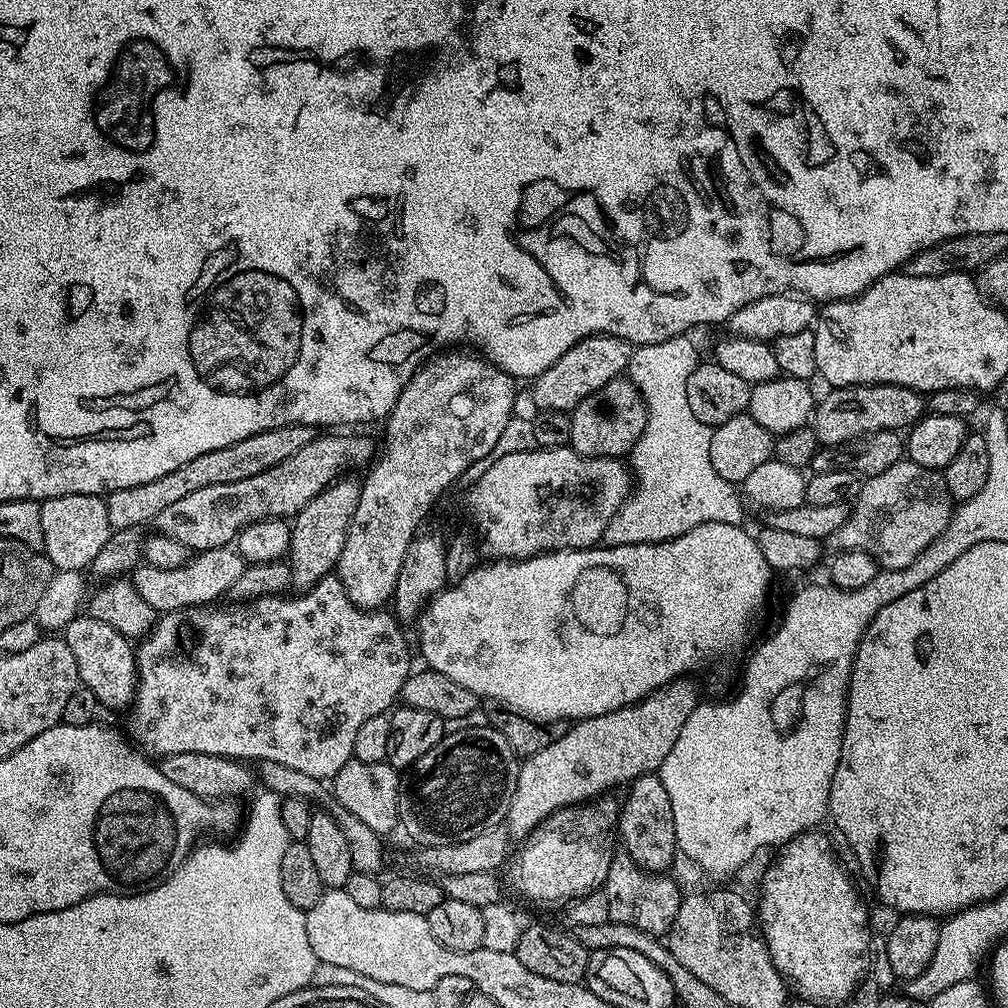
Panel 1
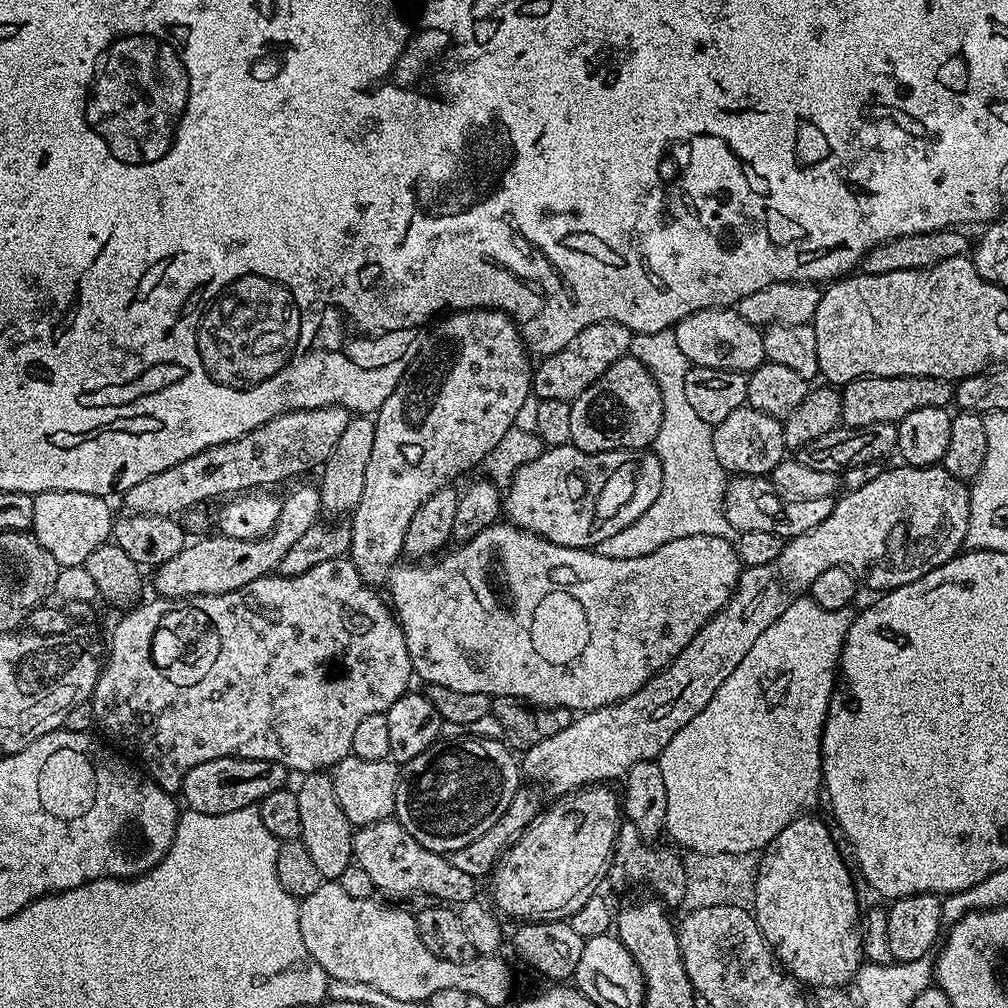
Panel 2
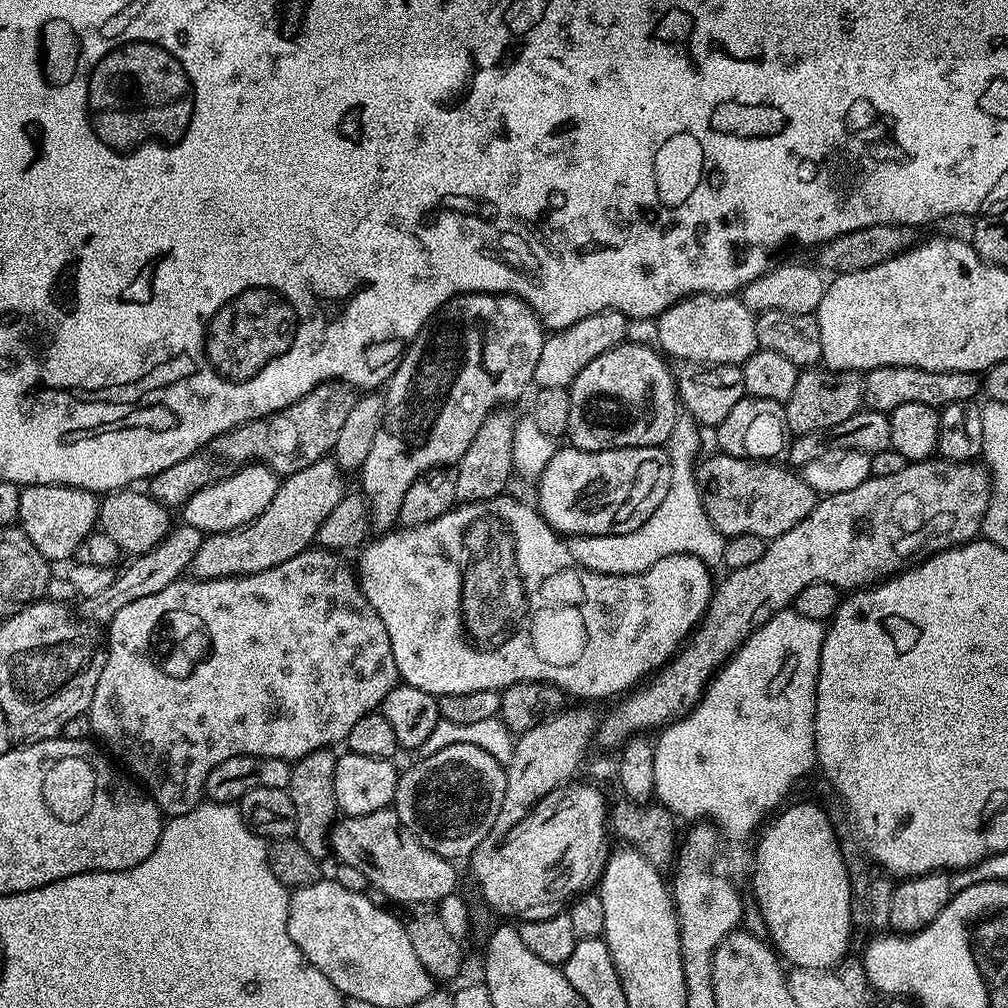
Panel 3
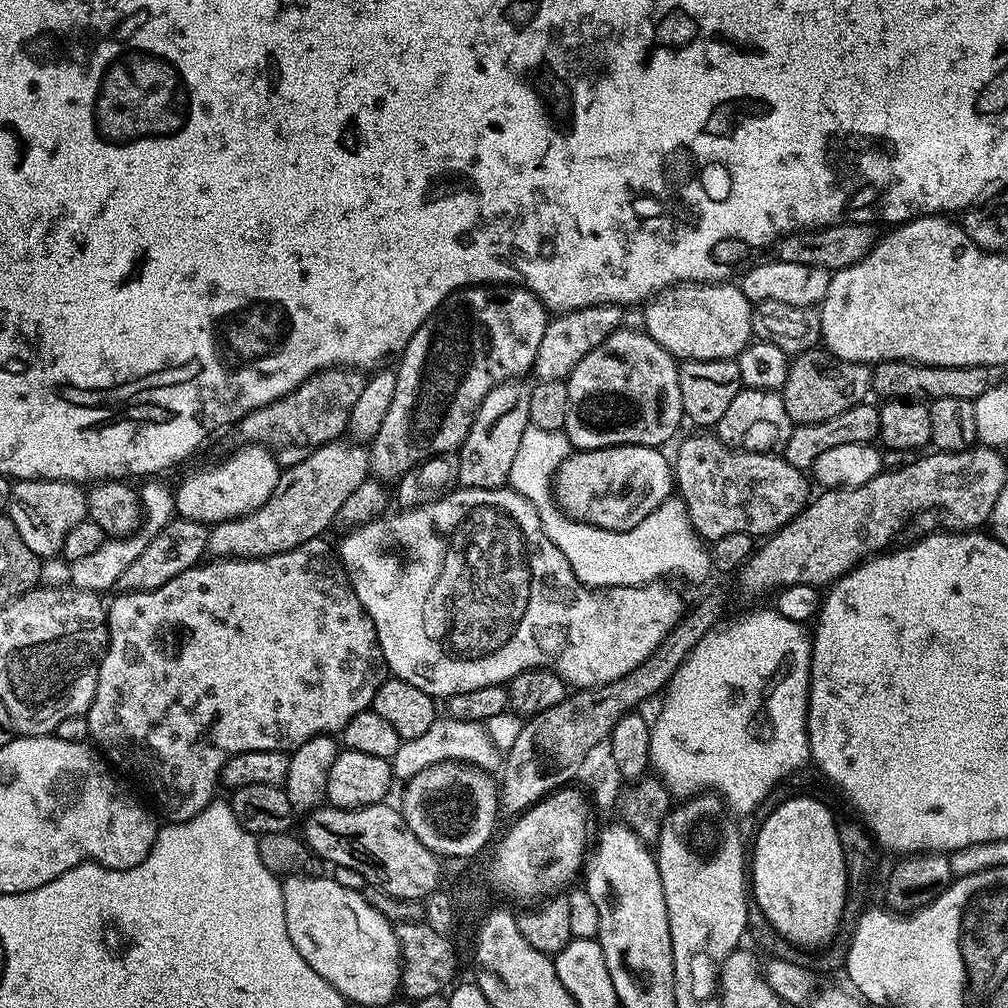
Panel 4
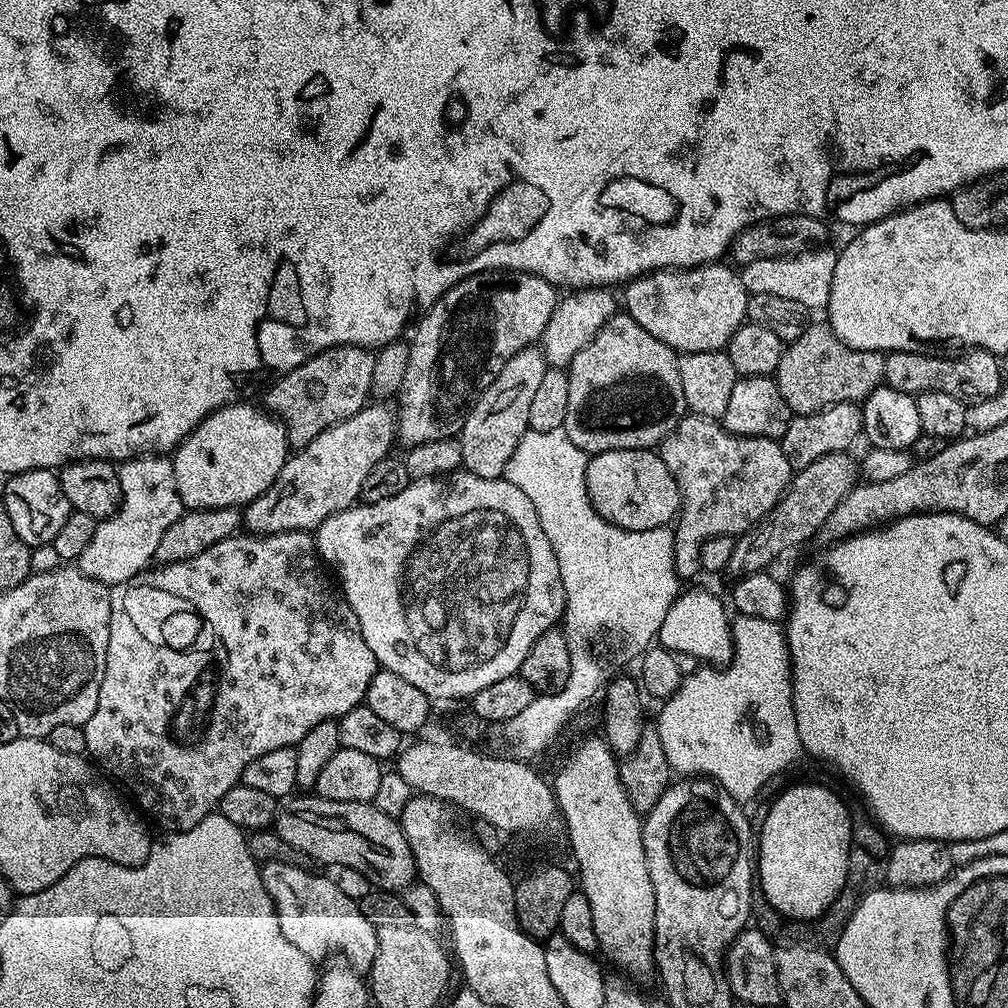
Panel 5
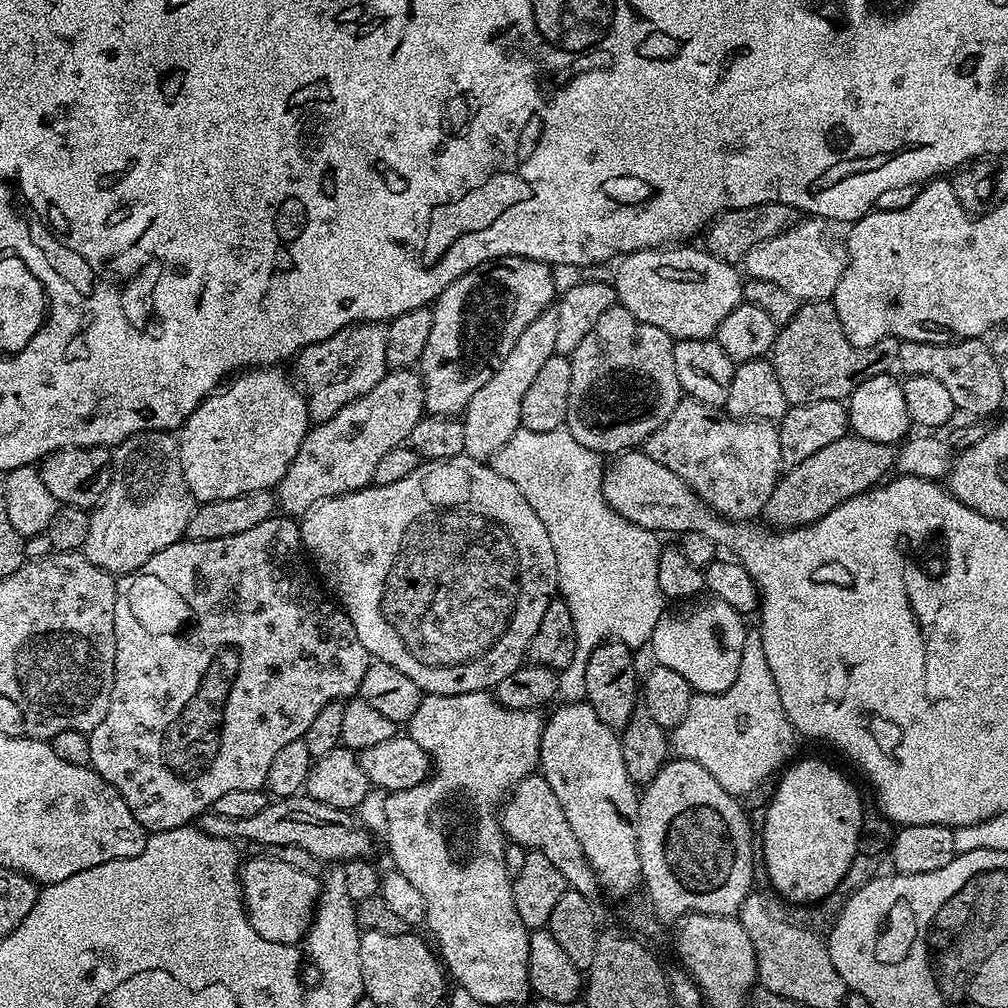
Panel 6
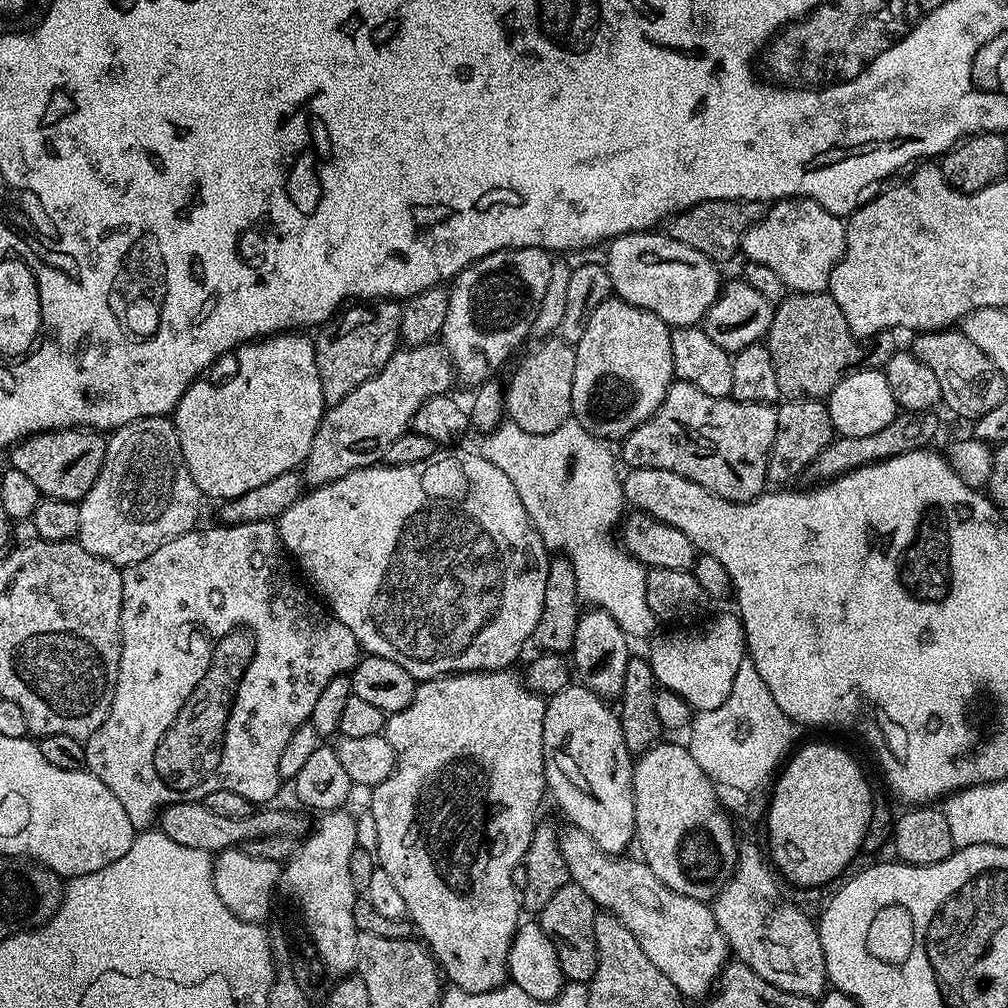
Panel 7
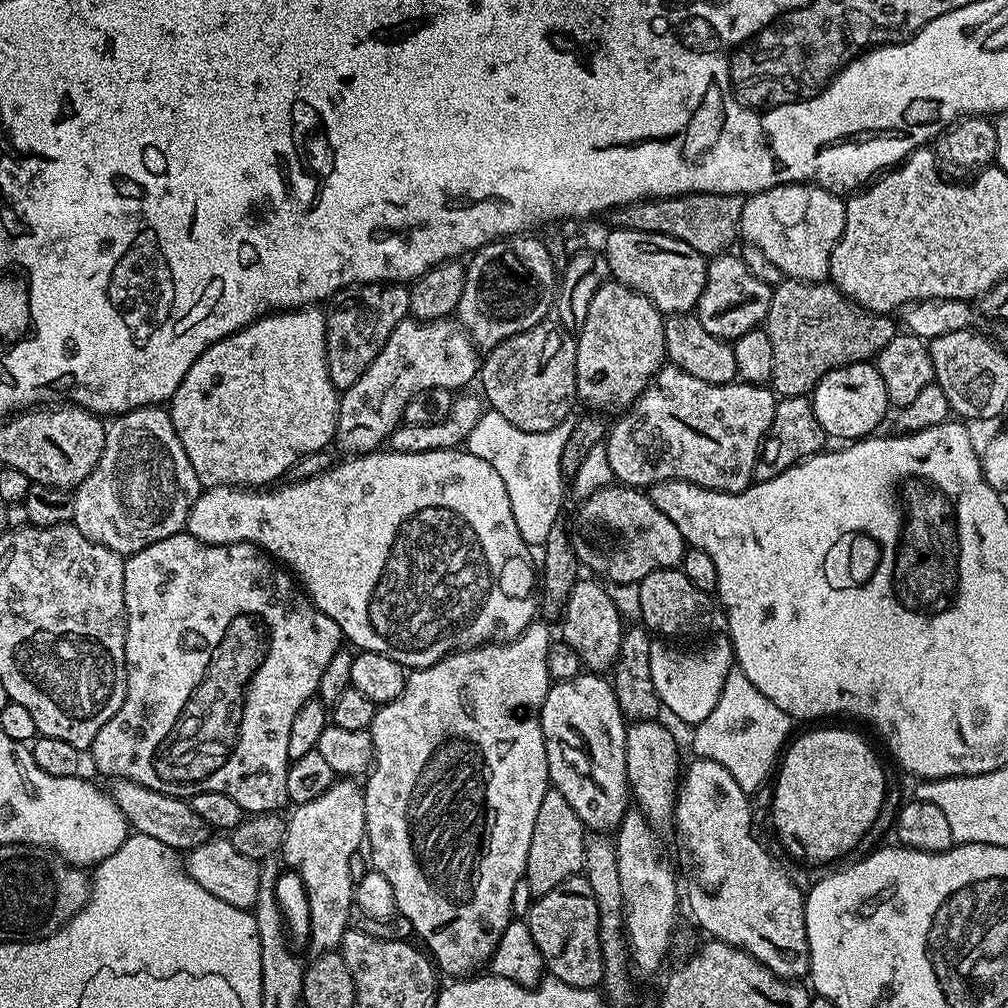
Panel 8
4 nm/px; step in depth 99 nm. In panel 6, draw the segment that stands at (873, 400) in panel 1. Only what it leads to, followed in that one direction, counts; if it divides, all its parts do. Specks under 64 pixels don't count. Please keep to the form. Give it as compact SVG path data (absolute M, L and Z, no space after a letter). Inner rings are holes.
M980 338L953 340L950 344L902 340L898 346L896 362L904 376L924 374L942 382L942 386L950 390L950 398L954 398L957 409L969 412L974 418L986 418L984 416L998 411L1006 396L1006 389L1002 386L1002 374L998 374L998 362L994 362L991 347Z

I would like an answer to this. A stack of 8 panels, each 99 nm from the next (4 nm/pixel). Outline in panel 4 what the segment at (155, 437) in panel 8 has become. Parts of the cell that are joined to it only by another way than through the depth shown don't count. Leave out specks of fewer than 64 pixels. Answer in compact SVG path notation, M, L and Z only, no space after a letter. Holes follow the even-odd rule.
M152 478L139 485L140 507L142 509L142 519L140 527L130 536L118 536L106 538L98 550L93 550L87 558L78 558L71 561L72 582L71 587L90 590L101 594L107 593L107 588L115 589L120 583L122 573L124 573L146 546L150 546L150 538L158 534L158 530L166 527L174 519L176 510L176 497L171 487L167 488L164 484L159 484L159 479Z

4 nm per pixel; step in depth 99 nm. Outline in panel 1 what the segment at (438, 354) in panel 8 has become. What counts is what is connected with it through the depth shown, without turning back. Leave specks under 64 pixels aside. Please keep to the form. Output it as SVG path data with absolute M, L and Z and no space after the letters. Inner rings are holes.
M235 547L211 548L193 555L182 566L174 570L158 570L154 566L141 563L131 573L132 584L146 598L146 602L157 614L177 612L183 608L202 608L217 603L219 596L227 597L231 593L234 582L242 578L246 561Z

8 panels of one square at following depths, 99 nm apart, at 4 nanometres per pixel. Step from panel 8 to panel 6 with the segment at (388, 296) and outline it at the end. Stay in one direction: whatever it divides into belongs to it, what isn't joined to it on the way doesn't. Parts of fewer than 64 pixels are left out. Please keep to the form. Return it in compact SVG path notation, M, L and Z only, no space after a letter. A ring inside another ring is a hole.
M380 322L352 324L349 328L343 328L330 334L330 338L314 342L296 353L294 357L294 365L296 364L294 380L304 394L304 401L308 407L308 419L312 424L321 424L334 418L334 414L338 414L338 410L342 410L362 394L374 390L374 386L378 386L378 382L382 382L382 378L388 375L390 369L386 362L387 333L387 327Z

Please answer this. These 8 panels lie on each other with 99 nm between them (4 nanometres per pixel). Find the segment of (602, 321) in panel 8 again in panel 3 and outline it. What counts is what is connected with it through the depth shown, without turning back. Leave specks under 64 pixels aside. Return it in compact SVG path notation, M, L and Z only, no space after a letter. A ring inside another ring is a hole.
M625 342L598 354L570 386L570 422L566 433L571 447L587 452L619 448L659 448L667 445L678 419L676 376L668 369L669 361L655 347Z

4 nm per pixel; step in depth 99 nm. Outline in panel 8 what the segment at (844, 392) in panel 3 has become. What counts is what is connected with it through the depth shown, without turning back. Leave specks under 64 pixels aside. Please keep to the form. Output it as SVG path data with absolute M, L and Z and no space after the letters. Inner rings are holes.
M785 278L775 285L772 289L772 297L770 298L770 310L768 311L768 318L766 321L766 331L770 338L770 346L774 350L774 370L772 371L771 389L776 393L777 397L783 398L785 396L808 396L812 389L815 388L816 383L822 379L830 370L841 368L847 364L863 364L871 361L882 350L882 346L886 346L886 342L890 342L890 338L894 338L898 334L898 324L892 321L893 317L888 314L877 314L874 312L867 312L859 304L853 304L847 296L840 293L839 288L831 282L813 282L810 280L793 280Z

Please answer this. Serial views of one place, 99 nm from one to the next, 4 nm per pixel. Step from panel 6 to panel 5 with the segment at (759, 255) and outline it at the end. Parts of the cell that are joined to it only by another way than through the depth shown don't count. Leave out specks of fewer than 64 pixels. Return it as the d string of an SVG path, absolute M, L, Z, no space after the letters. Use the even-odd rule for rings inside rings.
M816 246L797 256L762 258L762 262L750 262L739 269L742 286L749 294L774 294L778 298L790 298L790 302L802 302L809 310L827 309L830 286L834 282L834 266L837 253L828 246Z

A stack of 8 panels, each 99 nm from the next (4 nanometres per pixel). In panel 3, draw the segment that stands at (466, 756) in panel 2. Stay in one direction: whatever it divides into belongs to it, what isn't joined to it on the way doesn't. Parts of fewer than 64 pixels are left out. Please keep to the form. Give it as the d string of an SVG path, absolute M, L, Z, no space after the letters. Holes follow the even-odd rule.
M448 744L400 772L394 811L434 854L457 858L479 849L506 794L506 768L476 744Z

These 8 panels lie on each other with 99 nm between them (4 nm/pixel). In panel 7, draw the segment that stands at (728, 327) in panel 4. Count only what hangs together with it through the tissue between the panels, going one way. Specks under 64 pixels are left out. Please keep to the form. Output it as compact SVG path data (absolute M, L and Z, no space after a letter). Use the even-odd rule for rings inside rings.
M663 231L627 232L612 239L607 248L606 267L613 293L628 304L658 314L672 328L699 325L720 296L722 279L717 261L690 250L690 246L682 246Z

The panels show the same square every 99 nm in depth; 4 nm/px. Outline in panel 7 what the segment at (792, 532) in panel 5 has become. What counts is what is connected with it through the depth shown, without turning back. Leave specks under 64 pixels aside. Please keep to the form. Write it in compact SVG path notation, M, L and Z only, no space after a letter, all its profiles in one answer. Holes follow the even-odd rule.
M906 412L897 413L893 422L883 430L863 438L850 438L849 436L835 437L831 443L823 448L822 453L808 467L809 474L818 478L817 481L826 482L838 476L860 468L863 465L888 460L898 454L913 452L916 449L931 445L931 441L938 432L940 422L936 412Z

